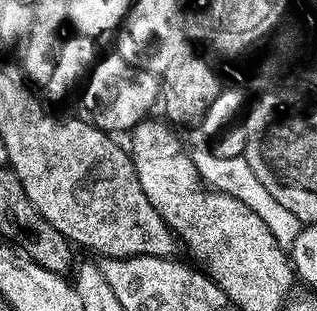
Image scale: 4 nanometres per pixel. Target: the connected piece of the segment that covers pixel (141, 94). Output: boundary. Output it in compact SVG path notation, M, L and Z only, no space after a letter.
M114 53L94 60L81 87L83 103L95 125L111 135L128 132L144 120L160 98L160 78L153 72L133 67L124 56Z

